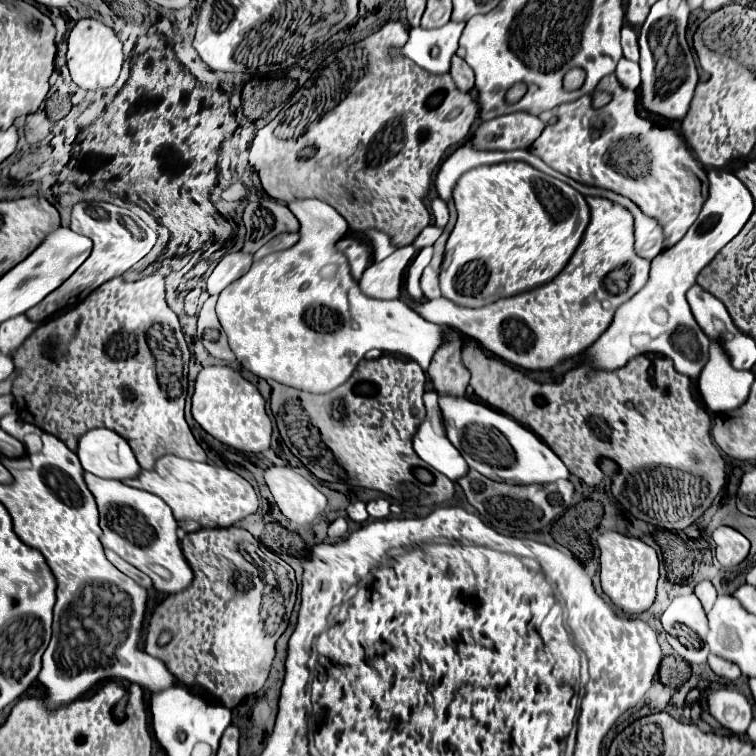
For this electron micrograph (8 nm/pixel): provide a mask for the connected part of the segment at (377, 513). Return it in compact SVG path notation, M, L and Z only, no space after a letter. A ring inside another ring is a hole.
M379 498L379 500L367 502L367 512L371 518L387 518L389 516L389 500Z

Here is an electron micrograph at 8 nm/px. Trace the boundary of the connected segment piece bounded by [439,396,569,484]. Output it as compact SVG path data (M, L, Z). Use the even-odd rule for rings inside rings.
M441 396L439 406L449 440L461 450L469 468L475 468L483 476L507 484L545 484L569 478L569 470L561 458L541 438L537 438L523 424L515 422L511 416L467 398Z

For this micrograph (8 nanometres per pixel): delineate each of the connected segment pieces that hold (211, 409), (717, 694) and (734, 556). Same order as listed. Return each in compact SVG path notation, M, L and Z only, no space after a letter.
M207 366L197 374L191 414L195 422L219 442L239 452L265 452L271 442L271 420L259 390L229 366Z
M721 688L721 690L709 692L707 700L709 700L711 716L733 732L745 732L749 722L753 720L751 702L737 690Z
M719 526L713 532L713 540L717 548L717 560L721 566L727 566L727 568L737 566L749 554L749 540L741 532L729 526Z

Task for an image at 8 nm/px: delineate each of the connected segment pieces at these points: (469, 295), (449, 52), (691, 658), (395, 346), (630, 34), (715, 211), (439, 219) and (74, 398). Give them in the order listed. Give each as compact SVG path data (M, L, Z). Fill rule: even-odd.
M501 162L501 164L493 164L493 166L479 166L479 168L473 168L473 170L465 172L453 188L453 202L455 202L459 218L457 218L457 224L455 224L449 240L447 240L445 258L443 258L441 268L439 268L439 282L441 282L441 292L443 292L445 298L453 300L459 306L467 306L467 308L481 308L481 306L485 306L489 302L495 302L499 298L515 296L515 294L521 294L525 290L533 290L537 286L543 286L545 282L551 282L565 268L569 258L573 256L573 252L579 246L581 236L583 236L583 232L589 224L589 206L577 190L573 190L569 184L565 184L557 178L551 178L551 176L535 170L533 166L529 166L525 162Z
M449 22L437 30L411 28L407 44L403 48L395 48L393 54L403 54L433 74L445 74L449 72L451 56L457 52L463 28L465 22Z
M695 594L677 596L661 616L667 642L689 664L703 664L709 656L705 636L709 632L707 616Z
M317 198L293 200L287 206L295 216L303 218L303 220L299 220L301 222L301 230L299 230L301 240L285 252L273 252L273 254L253 262L251 270L245 276L241 276L239 280L235 280L233 284L229 284L219 294L219 300L217 300L217 316L229 338L229 346L237 356L237 362L243 368L247 368L249 372L253 372L265 380L271 378L271 380L277 380L279 384L285 384L285 386L291 386L297 390L305 390L305 392L313 392L313 394L325 394L325 392L331 392L337 386L341 386L353 374L355 366L361 362L365 352L371 348L411 358L423 370L427 370L433 354L445 342L441 326L421 318L415 310L411 310L399 298L375 300L361 292L357 280L349 272L349 264L347 264L345 256L341 252L337 252L337 248L335 248L335 242L341 238L341 234L339 234L339 228L335 228L335 224L331 224L331 222L335 222L335 216L339 216L339 212L333 210L333 206L329 206L327 202L317 200ZM319 220L325 220L325 226L327 226L325 232L329 230L325 242L315 240L317 232L319 232L319 224L309 224L309 222L319 222ZM309 226L317 226L317 230L313 230L313 234L303 234L303 232L309 232ZM327 264L337 264L335 278L341 278L341 284L343 284L343 286L339 286L339 292L333 288L335 280L323 278L319 274L321 268Z
M625 24L621 30L621 46L623 56L627 60L639 62L639 45L636 31L628 24Z
M727 170L709 172L709 198L697 222L689 228L687 236L673 248L663 250L651 260L651 276L645 288L641 288L629 302L621 304L613 316L609 328L599 336L599 340L587 348L581 356L557 364L551 372L565 374L577 364L589 364L593 370L617 370L623 368L631 358L647 352L659 352L675 362L675 370L697 380L703 364L709 360L709 338L695 322L685 292L695 284L697 274L705 268L715 254L741 232L749 216L753 214L753 196L747 192L741 180Z
M433 200L431 204L431 210L433 210L433 216L435 216L435 224L437 226L445 226L447 218L449 218L449 210L447 210L447 204L443 200Z
M113 280L105 282L69 312L41 324L19 346L19 350L13 354L13 362L21 370L13 382L13 396L21 396L15 400L19 416L39 426L41 430L57 436L73 452L77 448L77 440L85 432L93 428L109 428L129 442L135 458L145 470L151 470L157 458L165 454L205 462L207 460L205 450L199 446L199 442L191 434L189 424L185 422L185 416L183 416L185 398L171 400L167 392L159 388L155 360L153 360L153 354L149 352L145 332L125 332L121 324L109 324L109 312L113 312L113 320L117 320L117 312L121 312L121 308L113 304L113 292L117 292L117 288L113 288ZM53 346L61 350L59 358L53 358L51 354Z

